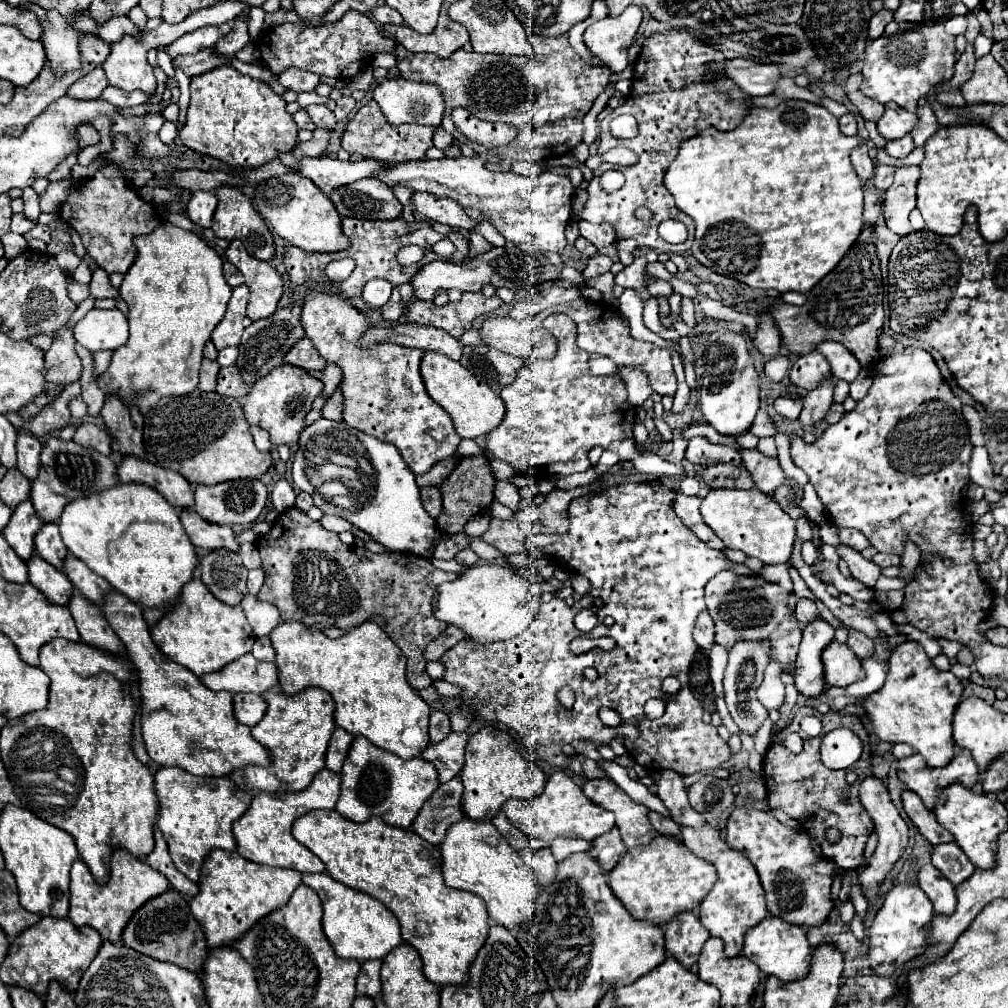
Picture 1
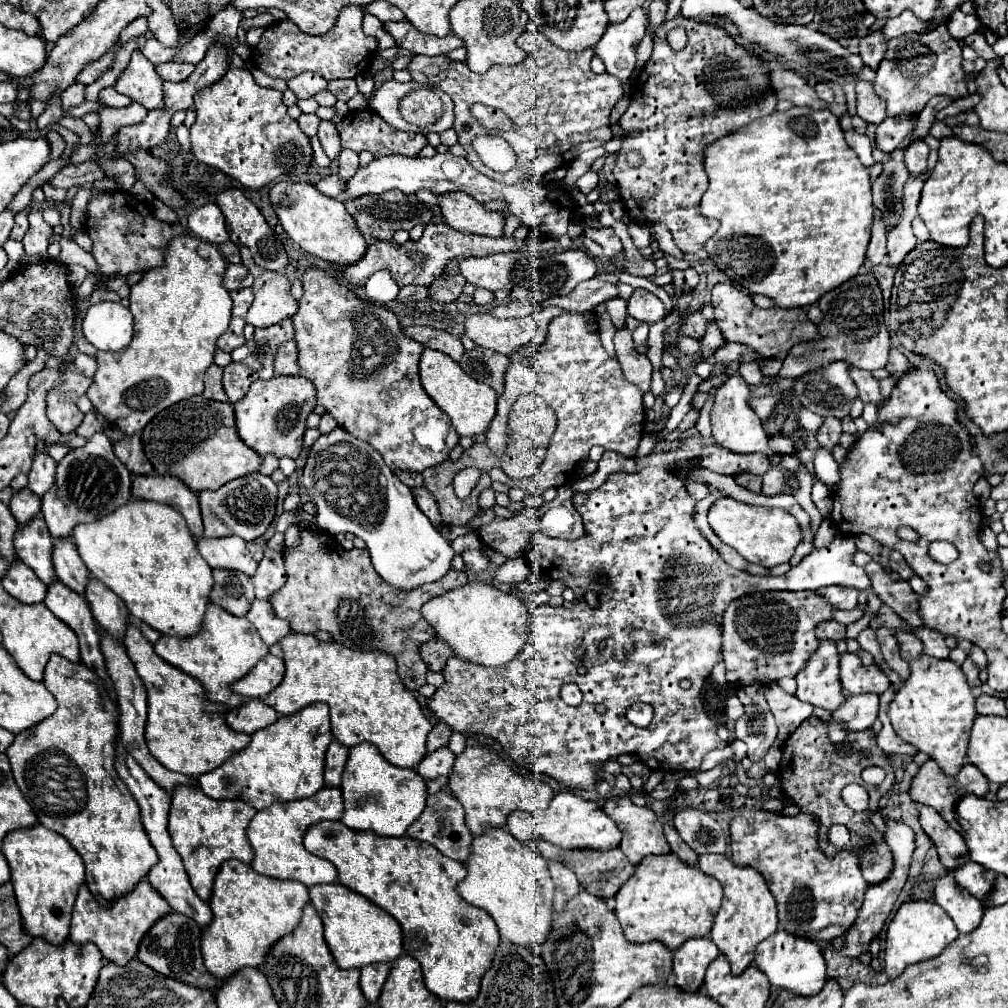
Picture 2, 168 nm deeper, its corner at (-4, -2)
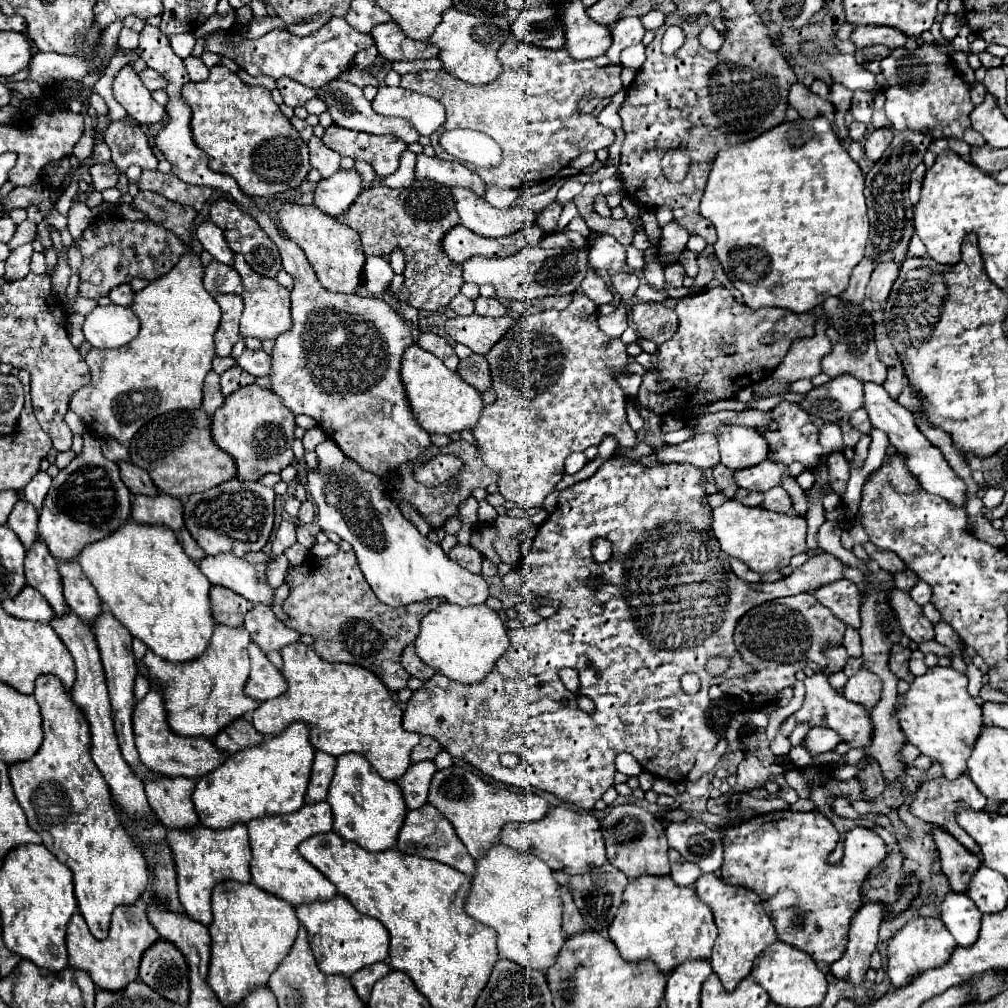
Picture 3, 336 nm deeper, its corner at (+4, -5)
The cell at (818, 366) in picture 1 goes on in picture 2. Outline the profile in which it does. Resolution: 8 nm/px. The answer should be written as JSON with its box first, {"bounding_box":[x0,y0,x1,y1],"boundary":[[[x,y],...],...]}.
{"bounding_box":[794,361,858,417],"boundary":[[[836,361],[816,373],[802,375],[794,385],[796,399],[816,415],[848,417],[852,401],[858,397],[858,387],[854,387],[848,369],[846,361]]]}

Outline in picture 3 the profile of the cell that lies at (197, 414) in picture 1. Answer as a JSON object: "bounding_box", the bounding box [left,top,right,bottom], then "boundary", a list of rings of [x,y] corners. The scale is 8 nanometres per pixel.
{"bounding_box":[130,410,236,496],"boundary":[[[174,410],[152,418],[130,440],[130,462],[148,470],[156,488],[168,496],[206,492],[236,476],[234,458],[212,440],[212,418],[204,410]]]}

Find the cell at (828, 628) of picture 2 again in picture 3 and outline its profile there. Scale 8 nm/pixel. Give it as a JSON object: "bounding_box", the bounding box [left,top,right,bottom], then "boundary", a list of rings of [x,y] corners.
{"bounding_box":[824,644,848,674],"boundary":[[[828,644],[828,646],[824,646],[824,656],[828,660],[826,672],[832,674],[832,672],[844,668],[846,658],[848,658],[848,652],[846,652],[846,648],[842,644]]]}

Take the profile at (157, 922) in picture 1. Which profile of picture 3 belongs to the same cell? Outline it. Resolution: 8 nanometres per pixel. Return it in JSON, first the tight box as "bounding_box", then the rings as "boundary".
{"bounding_box":[140,938,190,1004],"boundary":[[[160,938],[152,944],[140,960],[140,980],[172,1002],[186,1004],[190,998],[188,962],[178,948]]]}

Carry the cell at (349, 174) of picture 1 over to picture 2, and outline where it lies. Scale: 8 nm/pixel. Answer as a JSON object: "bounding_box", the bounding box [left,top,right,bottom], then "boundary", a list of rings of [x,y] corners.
{"bounding_box":[318,175,344,199],"boundary":[[[330,175],[326,179],[322,179],[318,183],[318,191],[328,195],[328,197],[334,197],[334,199],[340,199],[342,193],[344,193],[344,181],[338,179],[338,175]]]}

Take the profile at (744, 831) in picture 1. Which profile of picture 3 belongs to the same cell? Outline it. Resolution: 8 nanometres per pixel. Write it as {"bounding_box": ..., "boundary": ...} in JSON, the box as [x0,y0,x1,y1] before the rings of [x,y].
{"bounding_box":[720,810,862,964],"boundary":[[[816,810],[812,812],[778,812],[778,814],[762,814],[754,816],[738,826],[730,826],[724,830],[724,864],[720,868],[722,880],[732,886],[746,886],[754,890],[768,906],[772,924],[778,932],[778,940],[796,946],[810,954],[816,962],[832,964],[846,950],[846,934],[852,916],[862,906],[860,896],[860,880],[846,872],[844,860],[838,864],[828,864],[828,854],[834,850],[838,842],[838,832]]]}

